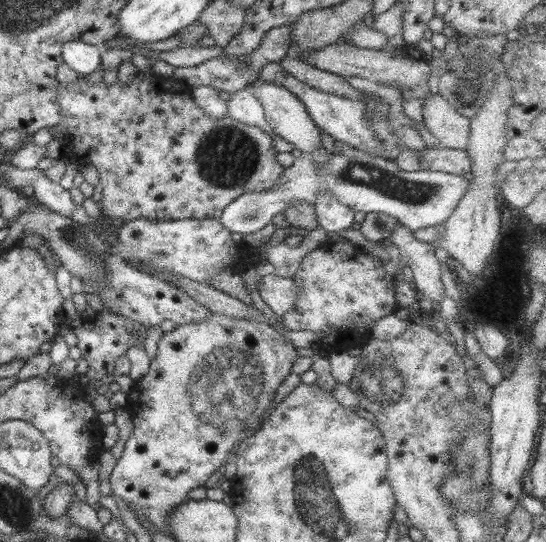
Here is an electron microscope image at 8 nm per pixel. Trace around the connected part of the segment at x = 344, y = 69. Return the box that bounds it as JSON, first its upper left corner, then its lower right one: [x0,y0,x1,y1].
[292,42,431,91]

